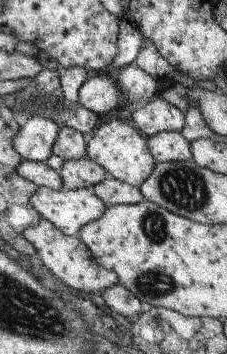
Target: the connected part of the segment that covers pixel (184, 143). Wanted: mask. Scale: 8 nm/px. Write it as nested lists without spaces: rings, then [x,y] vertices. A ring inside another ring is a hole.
[[[163,131],[147,139],[152,157],[157,162],[183,162],[193,159],[191,142],[182,132]]]

